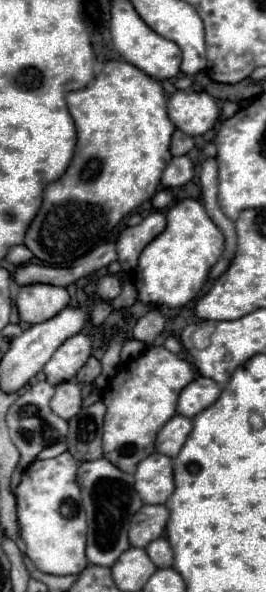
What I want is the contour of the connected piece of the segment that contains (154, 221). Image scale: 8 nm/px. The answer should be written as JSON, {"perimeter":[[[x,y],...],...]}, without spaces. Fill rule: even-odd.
{"perimeter":[[[151,213],[149,217],[143,219],[143,223],[125,229],[119,239],[117,239],[117,255],[119,255],[119,263],[121,269],[125,273],[133,271],[137,267],[139,255],[145,249],[147,243],[151,243],[151,239],[155,239],[163,227],[167,225],[165,213]]]}

